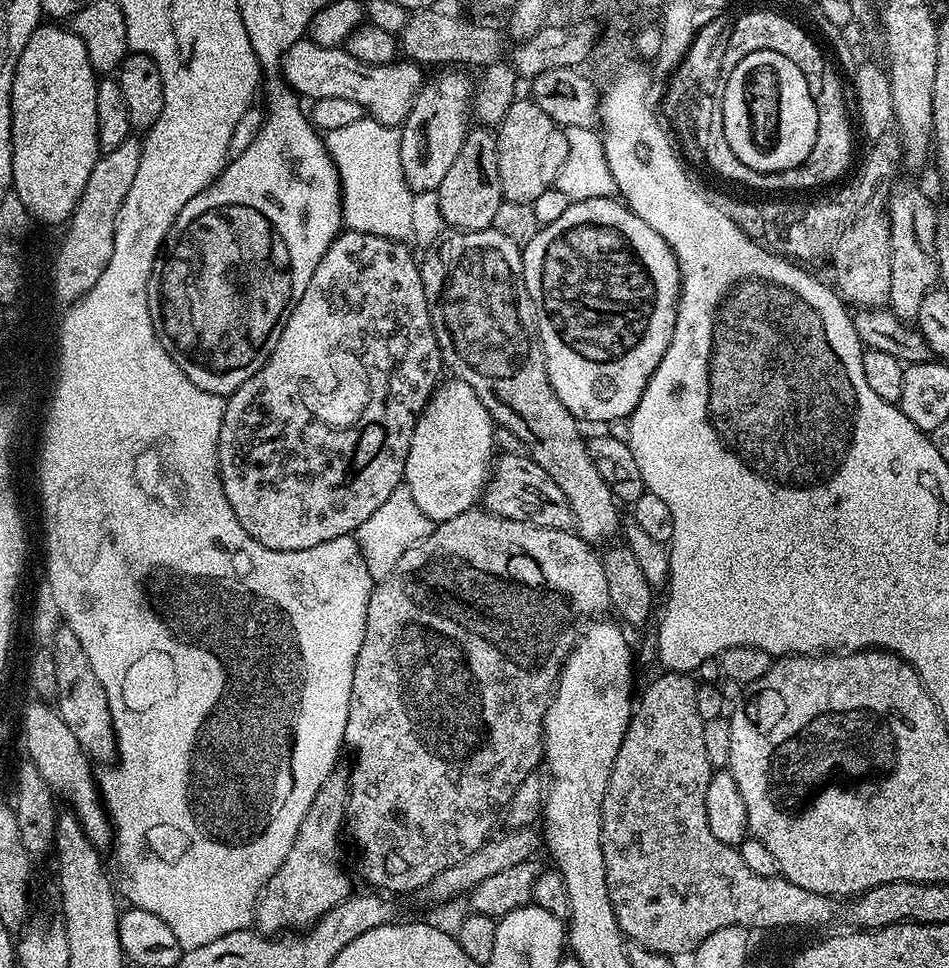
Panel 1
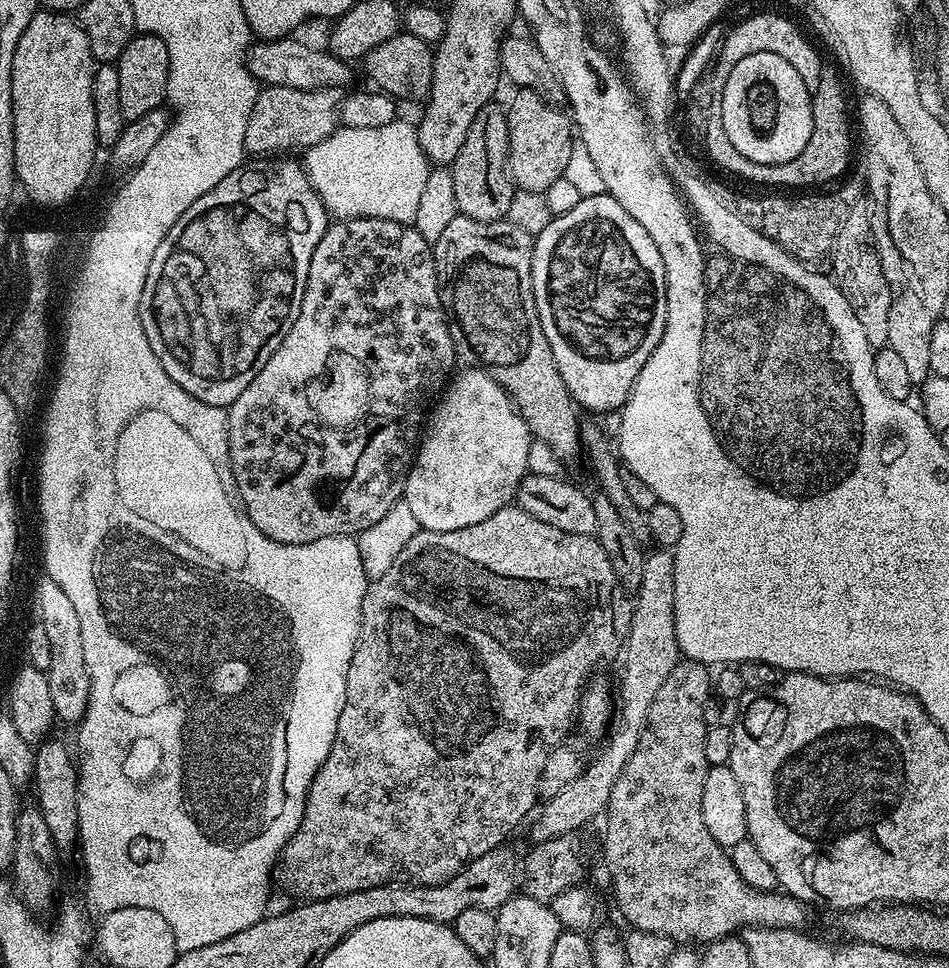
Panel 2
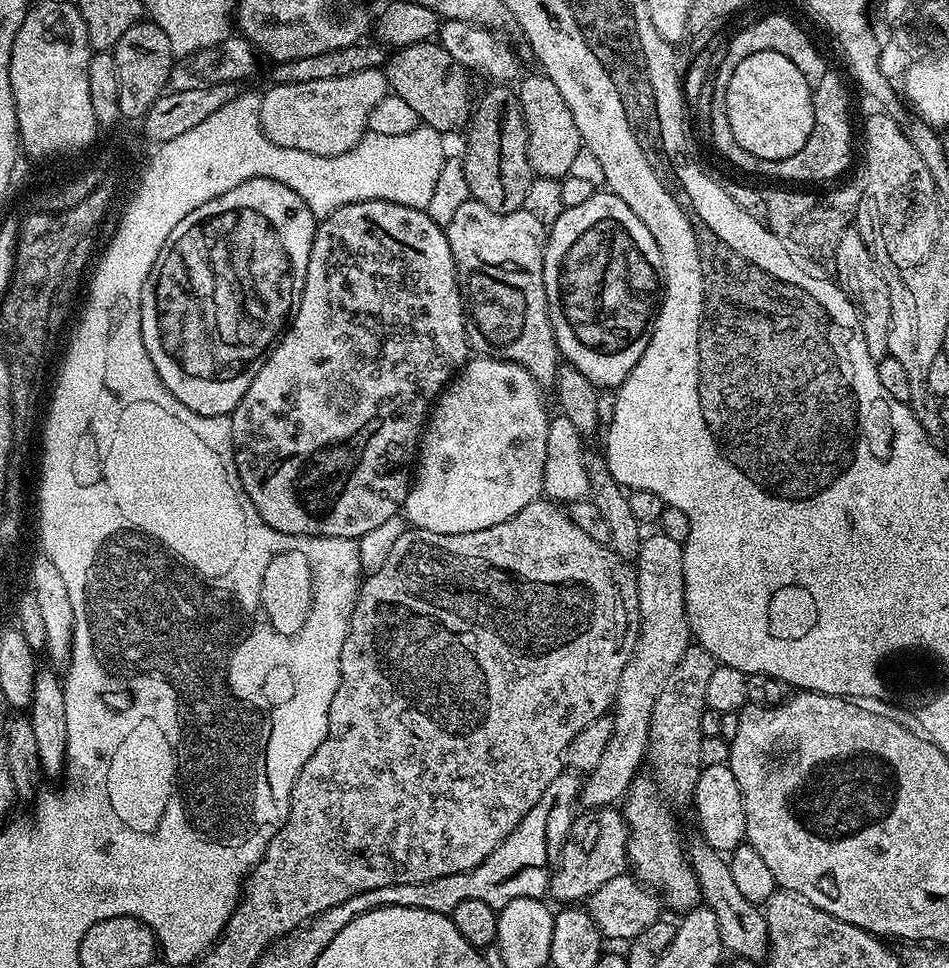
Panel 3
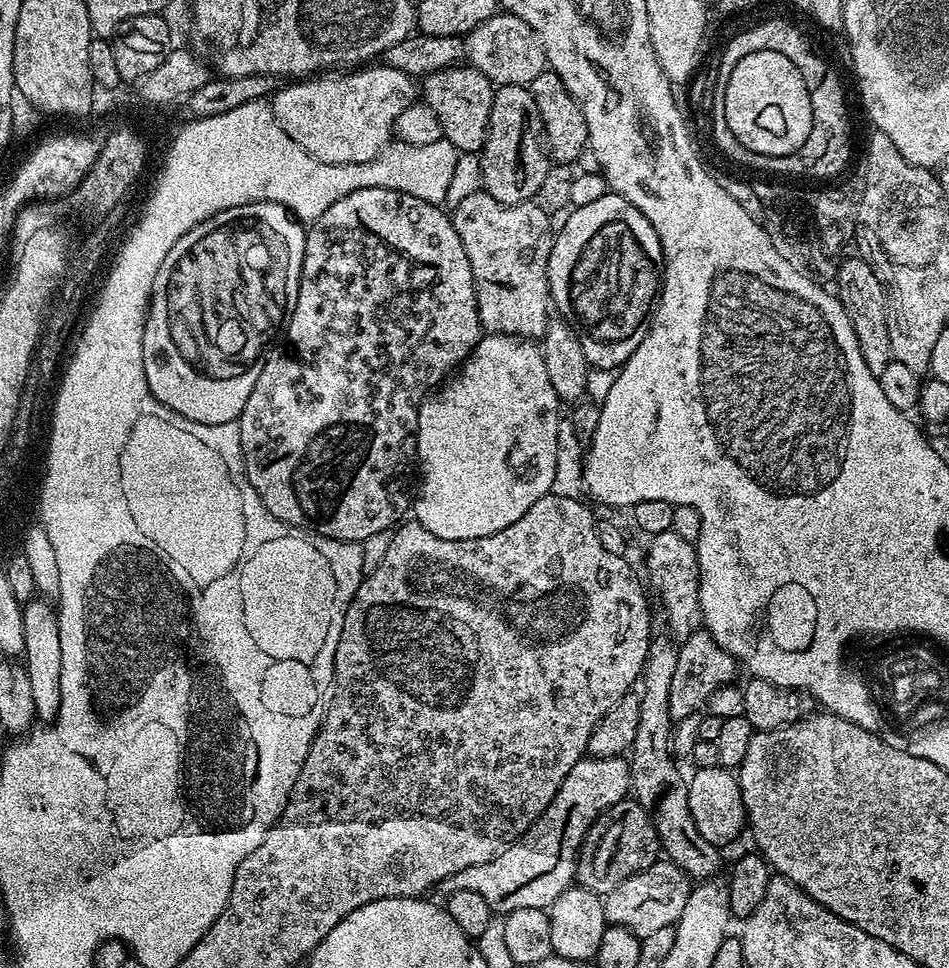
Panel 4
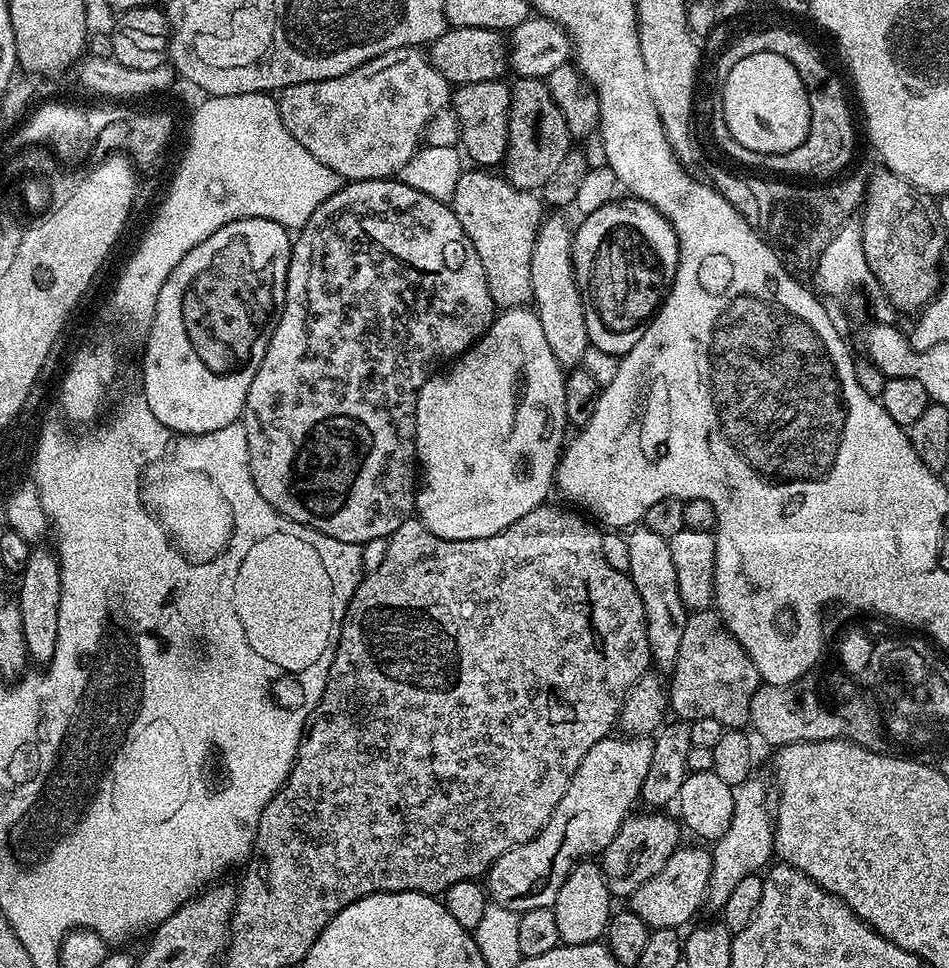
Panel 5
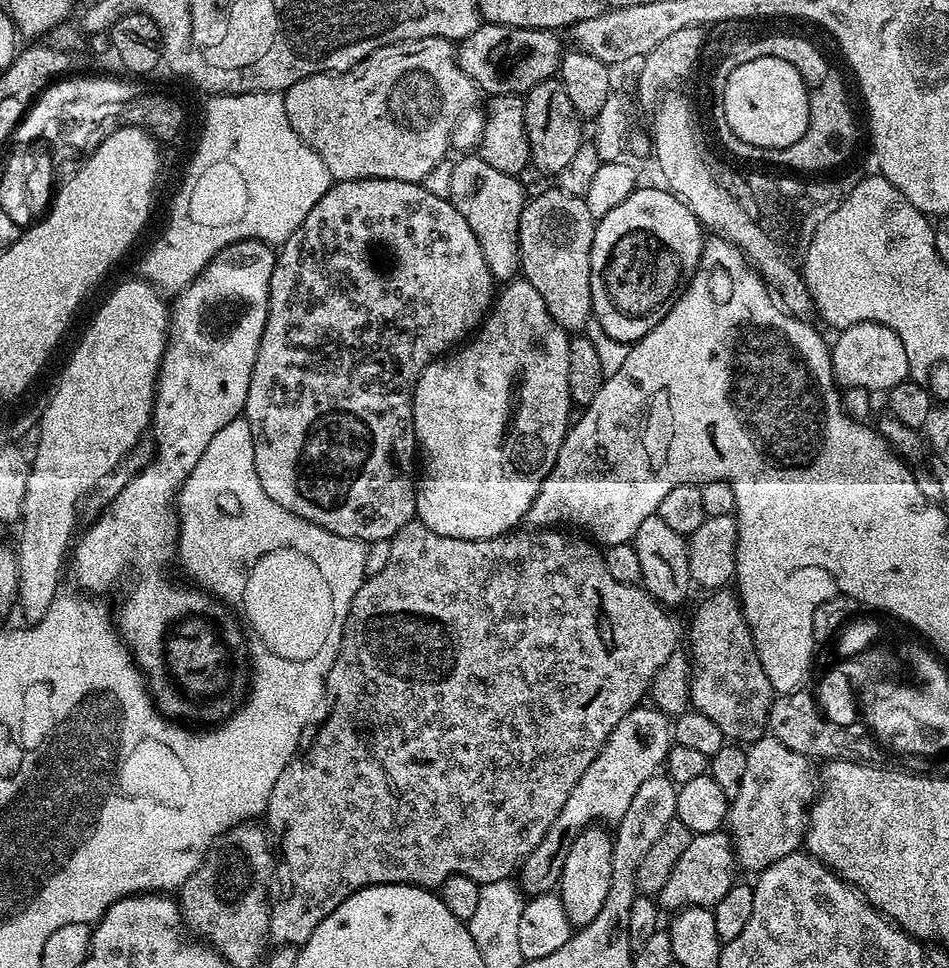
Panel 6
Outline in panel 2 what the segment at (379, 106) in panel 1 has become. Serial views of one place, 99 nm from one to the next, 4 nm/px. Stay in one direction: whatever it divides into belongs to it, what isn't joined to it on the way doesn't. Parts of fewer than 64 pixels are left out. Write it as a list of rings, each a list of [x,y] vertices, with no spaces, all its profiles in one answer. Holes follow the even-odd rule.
[[[296,39],[260,40],[251,45],[253,48],[246,55],[246,63],[257,82],[264,86],[290,86],[294,90],[344,90],[352,80],[353,65],[349,61],[338,59],[323,47],[311,48]]]

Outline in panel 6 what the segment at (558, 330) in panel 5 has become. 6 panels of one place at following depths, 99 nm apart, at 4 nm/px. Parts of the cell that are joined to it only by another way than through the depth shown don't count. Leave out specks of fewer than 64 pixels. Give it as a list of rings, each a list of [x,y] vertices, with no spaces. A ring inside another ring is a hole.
[[[549,186],[545,192],[540,192],[536,197],[529,199],[524,205],[522,214],[520,215],[520,225],[518,226],[518,242],[520,243],[520,272],[523,279],[530,282],[530,286],[534,286],[534,290],[538,290],[538,294],[542,294],[542,302],[546,302],[546,310],[550,310],[550,314],[554,318],[554,322],[558,322],[558,326],[562,326],[565,332],[569,334],[580,334],[585,331],[589,323],[594,320],[592,315],[592,299],[590,298],[590,246],[594,242],[594,230],[596,229],[596,221],[592,219],[590,210],[586,210],[586,202],[582,196],[574,194],[566,194],[561,188]]]

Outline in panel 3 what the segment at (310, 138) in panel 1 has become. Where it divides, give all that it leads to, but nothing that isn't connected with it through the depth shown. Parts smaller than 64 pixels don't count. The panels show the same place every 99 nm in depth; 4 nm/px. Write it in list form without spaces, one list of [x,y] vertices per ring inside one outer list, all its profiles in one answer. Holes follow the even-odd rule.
[[[250,178],[234,186],[234,190],[226,190],[226,194],[198,206],[198,210],[190,210],[190,214],[186,214],[186,218],[182,218],[182,222],[178,222],[178,226],[170,230],[170,238],[166,238],[162,250],[158,250],[158,258],[142,286],[140,313],[142,342],[146,346],[146,354],[150,354],[150,362],[154,362],[154,370],[158,370],[158,378],[162,378],[166,390],[170,390],[170,394],[174,394],[174,398],[178,398],[182,406],[190,406],[190,410],[203,416],[227,416],[235,410],[238,402],[242,402],[242,394],[250,390],[254,374],[262,370],[266,358],[276,348],[277,340],[287,332],[292,317],[296,315],[317,223],[318,217],[310,210],[310,206],[306,206],[306,202],[302,202],[302,198],[298,198],[298,194],[290,190],[290,186],[274,178]]]

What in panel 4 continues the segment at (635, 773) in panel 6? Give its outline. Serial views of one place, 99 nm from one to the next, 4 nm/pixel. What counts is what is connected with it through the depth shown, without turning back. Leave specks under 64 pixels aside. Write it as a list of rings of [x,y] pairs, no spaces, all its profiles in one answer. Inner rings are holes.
[[[611,756],[610,758],[585,758],[579,760],[566,774],[562,786],[558,786],[558,794],[546,806],[546,810],[530,826],[530,830],[524,833],[519,840],[496,853],[490,862],[482,862],[478,866],[466,866],[466,870],[458,870],[450,878],[446,878],[442,885],[445,893],[457,892],[458,890],[470,890],[478,894],[491,906],[493,913],[507,914],[514,910],[530,910],[531,908],[549,909],[554,901],[563,892],[573,887],[576,875],[576,856],[584,845],[584,839],[588,828],[597,816],[603,814],[607,808],[614,806],[618,801],[629,795],[632,786],[632,769],[627,759]]]

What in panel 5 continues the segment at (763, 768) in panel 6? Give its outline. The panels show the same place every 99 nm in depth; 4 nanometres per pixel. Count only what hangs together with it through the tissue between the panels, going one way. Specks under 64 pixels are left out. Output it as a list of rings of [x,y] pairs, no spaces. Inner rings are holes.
[[[749,778],[734,790],[734,819],[730,830],[722,834],[720,840],[711,845],[712,869],[708,883],[707,911],[719,913],[726,906],[726,898],[734,891],[734,886],[742,878],[755,876],[769,867],[776,847],[776,829],[774,827],[774,808],[768,804],[768,788],[757,778]]]

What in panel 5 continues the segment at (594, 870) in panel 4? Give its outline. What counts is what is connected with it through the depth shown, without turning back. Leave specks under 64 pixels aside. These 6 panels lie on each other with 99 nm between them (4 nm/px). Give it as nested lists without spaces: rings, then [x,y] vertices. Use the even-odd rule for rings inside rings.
[[[654,810],[650,816],[636,816],[629,814],[622,822],[618,834],[614,834],[614,840],[604,848],[598,863],[604,872],[604,879],[608,882],[608,890],[616,898],[627,898],[632,895],[642,882],[650,882],[666,862],[681,847],[680,832],[682,828],[675,819],[663,816],[663,811]]]

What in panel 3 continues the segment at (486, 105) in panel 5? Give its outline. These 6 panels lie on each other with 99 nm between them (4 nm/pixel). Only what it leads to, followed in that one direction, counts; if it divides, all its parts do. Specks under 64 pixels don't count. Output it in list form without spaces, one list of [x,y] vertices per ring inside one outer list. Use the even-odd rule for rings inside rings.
[[[423,40],[405,48],[395,49],[388,57],[388,63],[382,69],[384,77],[388,80],[391,95],[402,98],[418,114],[418,118],[427,127],[438,130],[441,134],[449,134],[455,128],[463,129],[469,123],[470,113],[474,107],[472,84],[468,81],[470,72],[463,68],[443,49],[441,44],[432,40]]]

